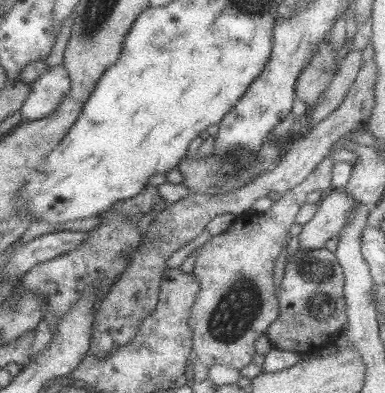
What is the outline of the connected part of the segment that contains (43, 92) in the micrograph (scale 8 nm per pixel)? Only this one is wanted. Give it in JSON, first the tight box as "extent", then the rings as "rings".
{"extent":[19,65,70,121],"rings":[[[62,65],[51,66],[33,83],[28,96],[19,108],[26,121],[47,117],[60,104],[70,88],[69,76]]]}

